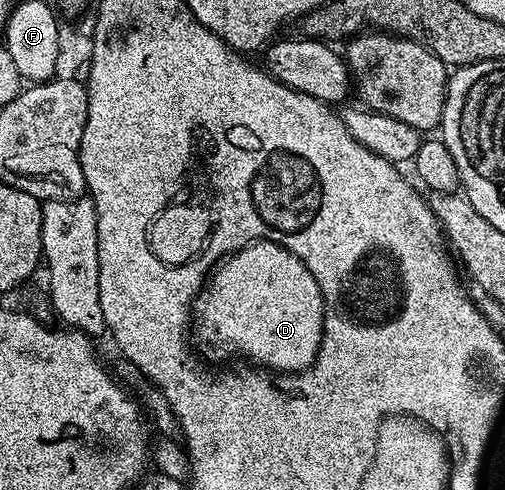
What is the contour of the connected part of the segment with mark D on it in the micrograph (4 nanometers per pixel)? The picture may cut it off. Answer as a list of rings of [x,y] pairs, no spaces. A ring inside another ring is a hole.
[[[251,242],[218,263],[198,296],[194,320],[203,348],[216,356],[238,353],[277,373],[301,373],[314,363],[322,343],[325,301],[316,276],[288,248],[278,242]]]

